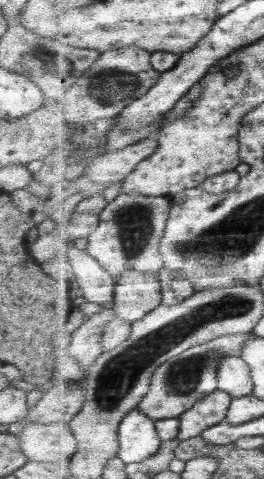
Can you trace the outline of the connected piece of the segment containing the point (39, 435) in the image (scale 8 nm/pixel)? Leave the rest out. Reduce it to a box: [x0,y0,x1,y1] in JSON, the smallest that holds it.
[16,423,79,462]

